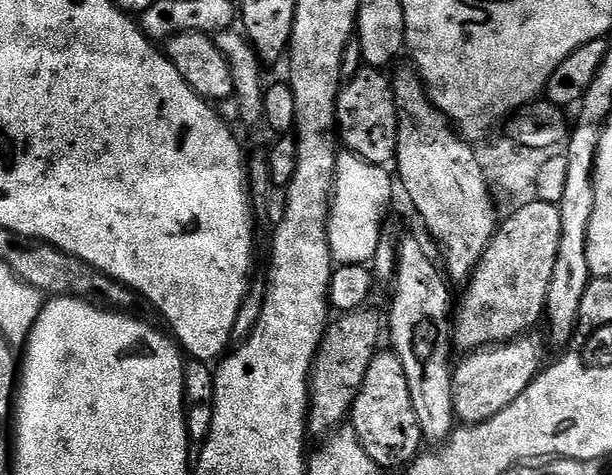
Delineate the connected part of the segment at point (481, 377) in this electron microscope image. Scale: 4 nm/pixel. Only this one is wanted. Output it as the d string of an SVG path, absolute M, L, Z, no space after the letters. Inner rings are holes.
M537 332L520 334L508 342L496 346L482 346L463 355L464 359L455 363L452 372L452 395L454 412L463 425L482 424L490 416L498 416L502 408L514 404L522 392L536 379L545 365L544 338Z

